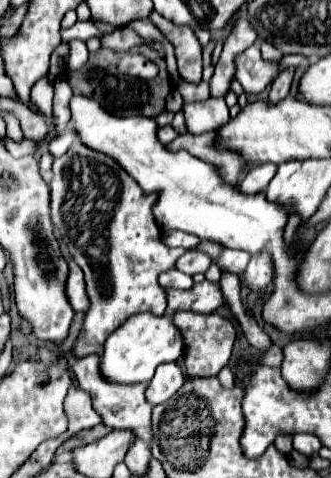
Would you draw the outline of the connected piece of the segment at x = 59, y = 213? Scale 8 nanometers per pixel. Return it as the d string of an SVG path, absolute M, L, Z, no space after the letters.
M73 143L69 151L53 161L53 179L51 187L51 219L55 229L59 231L61 241L67 245L73 261L83 269L85 283L89 289L91 307L85 313L85 325L81 329L81 337L77 337L75 353L79 357L89 353L101 353L101 345L117 329L135 313L155 313L165 315L167 309L167 291L157 283L161 271L173 269L177 257L181 257L187 249L171 249L161 241L161 229L153 217L153 207L157 203L157 193L147 195L137 185L137 181L111 157L89 149L83 143Z

